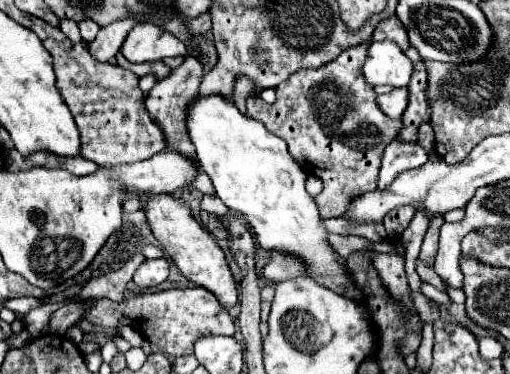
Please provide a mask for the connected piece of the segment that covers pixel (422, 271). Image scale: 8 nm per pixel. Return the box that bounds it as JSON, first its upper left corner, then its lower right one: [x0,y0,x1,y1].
[415,259,443,289]

